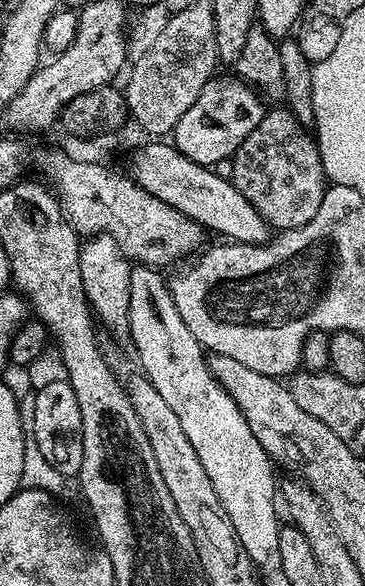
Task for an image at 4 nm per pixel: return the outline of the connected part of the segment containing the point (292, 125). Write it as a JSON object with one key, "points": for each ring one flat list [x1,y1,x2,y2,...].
{"points":[[275,107,272,113,271,110,264,112,261,123,257,123,257,127,245,135,245,143,237,147,234,157,230,158,230,165,229,180,235,184,237,191,241,191,241,195,245,195,245,199,249,199,249,203,253,203,253,207,257,207,259,214,275,231,296,229,309,223,309,219,317,215,317,207,321,207,321,199,329,184,323,174,318,140,312,130,301,124,286,107]]}

